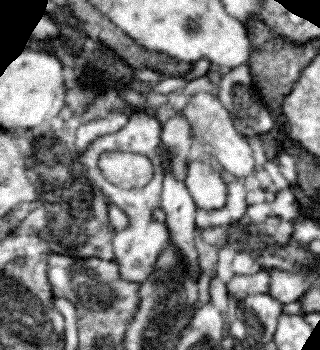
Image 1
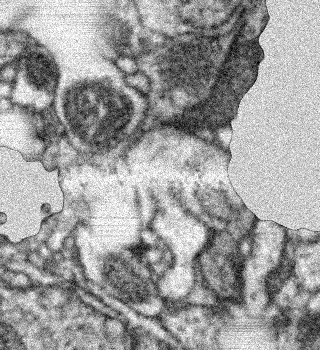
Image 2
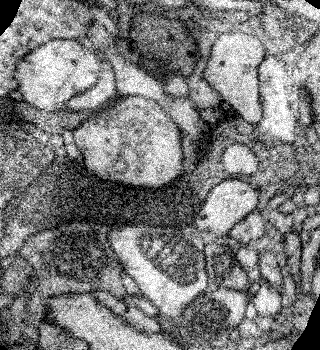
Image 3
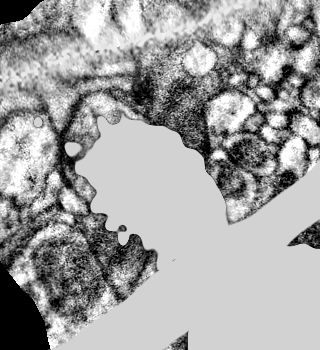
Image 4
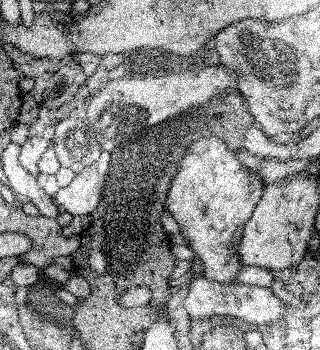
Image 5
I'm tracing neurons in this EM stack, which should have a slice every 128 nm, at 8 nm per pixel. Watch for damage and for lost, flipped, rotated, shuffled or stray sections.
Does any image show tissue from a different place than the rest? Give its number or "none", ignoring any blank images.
none

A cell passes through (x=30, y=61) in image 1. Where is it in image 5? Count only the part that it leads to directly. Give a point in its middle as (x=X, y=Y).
(x=277, y=235)

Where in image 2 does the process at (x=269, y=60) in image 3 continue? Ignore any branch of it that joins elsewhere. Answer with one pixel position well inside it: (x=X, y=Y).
(x=106, y=262)

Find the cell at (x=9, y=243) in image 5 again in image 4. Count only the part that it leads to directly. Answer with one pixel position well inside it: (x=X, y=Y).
(x=297, y=35)

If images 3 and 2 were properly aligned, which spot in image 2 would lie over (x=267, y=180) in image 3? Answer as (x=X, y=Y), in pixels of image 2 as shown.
(x=78, y=219)

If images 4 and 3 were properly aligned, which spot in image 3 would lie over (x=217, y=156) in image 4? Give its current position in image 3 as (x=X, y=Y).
(x=192, y=237)

